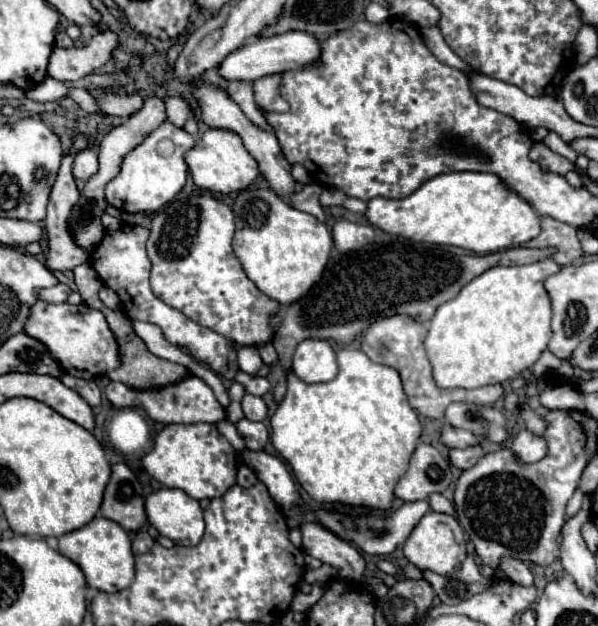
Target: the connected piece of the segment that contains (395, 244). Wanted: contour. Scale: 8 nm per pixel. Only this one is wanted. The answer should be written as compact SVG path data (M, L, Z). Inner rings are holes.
M376 228L374 242L366 244L366 248L348 254L334 252L326 264L320 282L316 282L306 296L286 306L282 322L272 340L278 352L278 362L270 366L268 374L268 382L272 384L272 390L276 394L274 400L280 402L280 396L286 394L286 374L292 366L294 348L300 342L316 338L350 344L370 324L396 314L406 314L416 322L428 322L440 304L452 300L462 290L462 286L466 286L488 268L532 264L548 258L552 252L554 248L510 248L484 256L456 256L442 252L436 244L412 242Z

